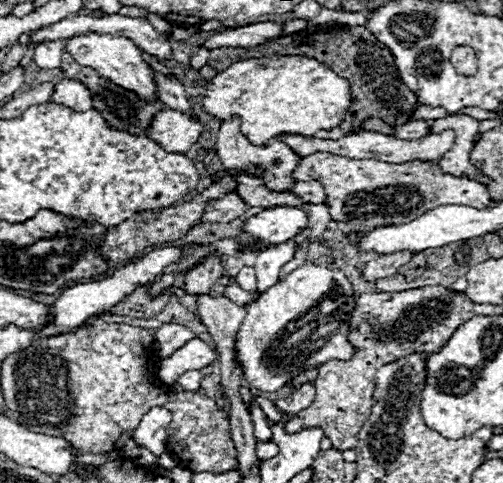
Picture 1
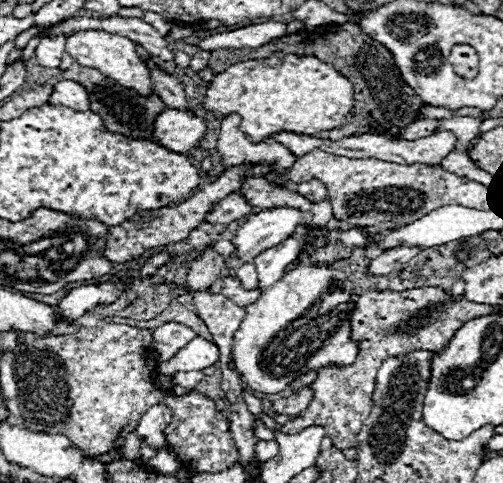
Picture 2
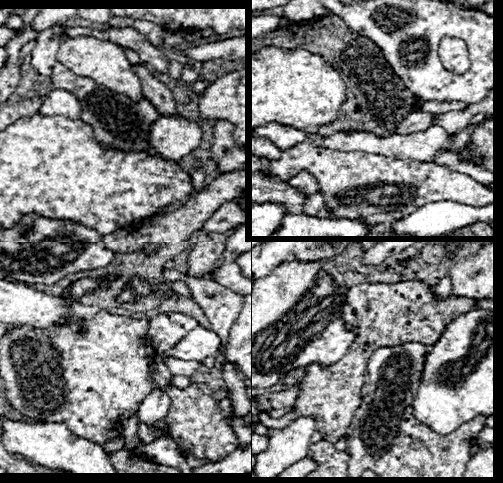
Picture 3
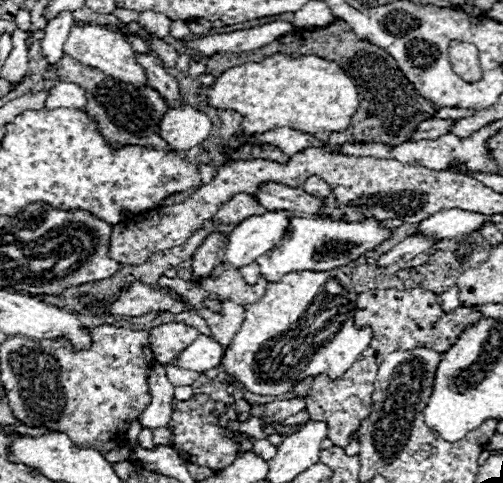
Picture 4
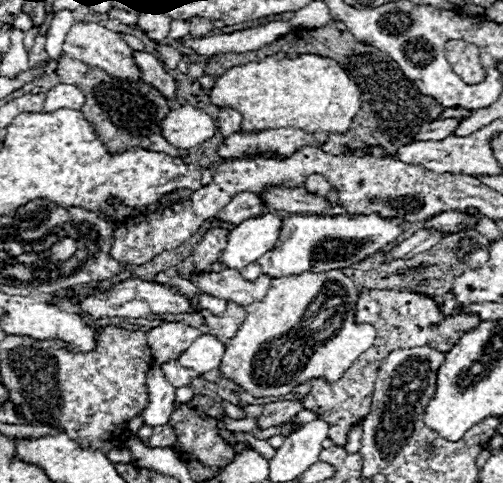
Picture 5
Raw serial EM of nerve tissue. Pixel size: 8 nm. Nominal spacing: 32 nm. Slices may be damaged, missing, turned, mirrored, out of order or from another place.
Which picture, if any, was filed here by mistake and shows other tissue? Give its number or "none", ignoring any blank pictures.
none

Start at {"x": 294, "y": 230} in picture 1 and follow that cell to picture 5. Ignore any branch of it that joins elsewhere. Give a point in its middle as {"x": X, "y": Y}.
{"x": 254, "y": 238}

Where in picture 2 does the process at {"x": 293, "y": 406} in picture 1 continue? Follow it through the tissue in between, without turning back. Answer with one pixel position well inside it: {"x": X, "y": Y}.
{"x": 292, "y": 406}

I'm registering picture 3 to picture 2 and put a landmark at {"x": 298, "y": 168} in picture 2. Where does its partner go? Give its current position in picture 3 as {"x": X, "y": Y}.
{"x": 287, "y": 162}

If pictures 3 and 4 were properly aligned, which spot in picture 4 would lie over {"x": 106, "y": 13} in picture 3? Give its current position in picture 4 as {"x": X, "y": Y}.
{"x": 113, "y": 4}

